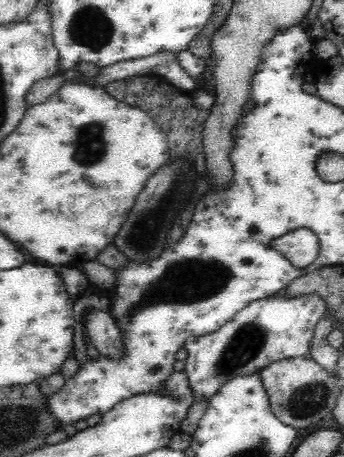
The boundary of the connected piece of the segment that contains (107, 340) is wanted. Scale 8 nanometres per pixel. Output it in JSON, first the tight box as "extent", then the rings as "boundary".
{"extent":[87,310,125,357],"boundary":[[[96,310],[87,315],[89,339],[101,355],[108,357],[121,357],[125,351],[122,343],[120,328],[116,326],[115,319],[110,311]]]}

